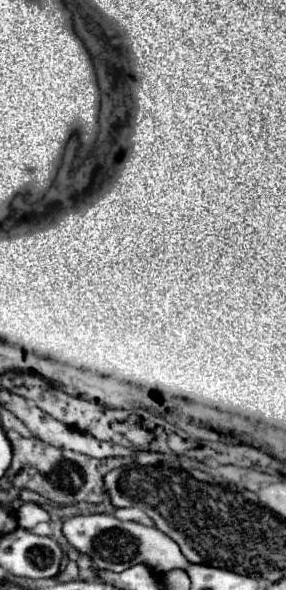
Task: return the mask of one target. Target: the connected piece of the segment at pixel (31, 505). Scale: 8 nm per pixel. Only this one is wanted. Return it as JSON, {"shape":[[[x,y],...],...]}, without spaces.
{"shape":[[[27,502],[17,510],[17,522],[25,530],[31,530],[35,524],[47,522],[47,520],[49,520],[49,514],[41,506],[37,506],[35,502]]]}

